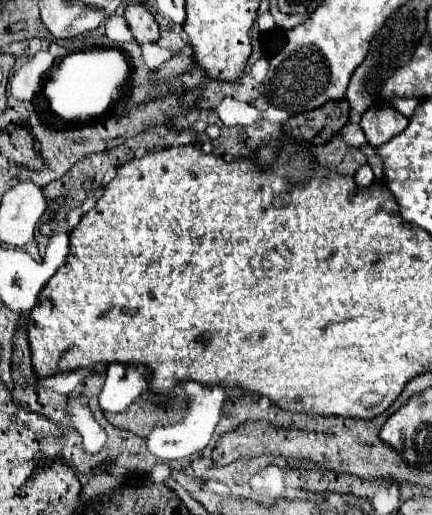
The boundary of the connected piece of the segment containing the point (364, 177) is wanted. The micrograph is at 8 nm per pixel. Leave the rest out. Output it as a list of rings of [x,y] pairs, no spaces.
[[[368,163],[360,165],[358,171],[356,171],[356,175],[354,175],[354,179],[356,179],[356,183],[358,183],[360,187],[368,187],[368,185],[374,181],[374,173],[372,173],[370,165],[368,165]]]

